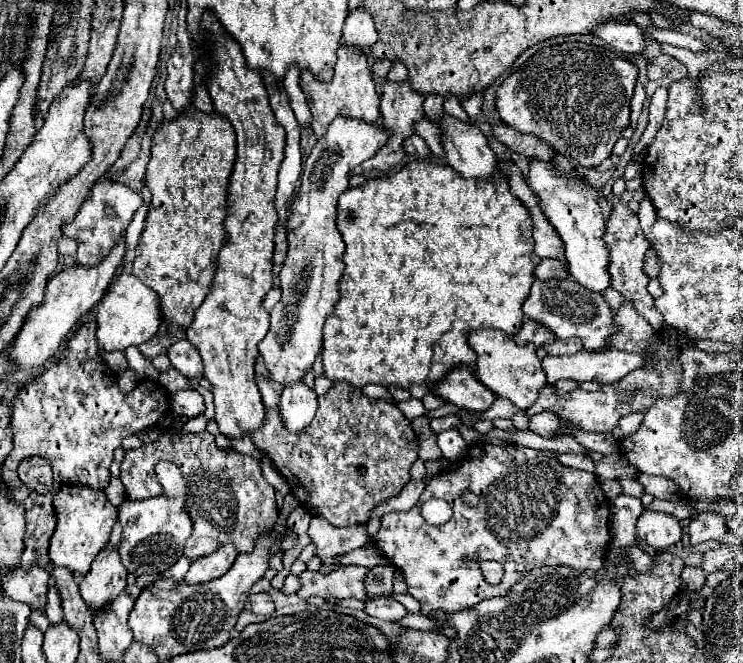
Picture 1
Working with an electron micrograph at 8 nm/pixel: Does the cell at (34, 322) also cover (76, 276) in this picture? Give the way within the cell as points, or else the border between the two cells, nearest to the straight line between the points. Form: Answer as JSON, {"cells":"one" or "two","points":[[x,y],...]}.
{"cells":"one","points":[[70,304]]}

